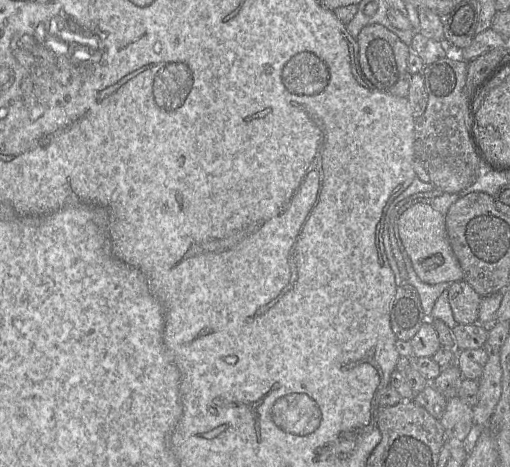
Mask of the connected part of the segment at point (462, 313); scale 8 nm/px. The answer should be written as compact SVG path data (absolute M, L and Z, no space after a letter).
M464 280L450 283L448 300L457 325L478 323L481 297Z

